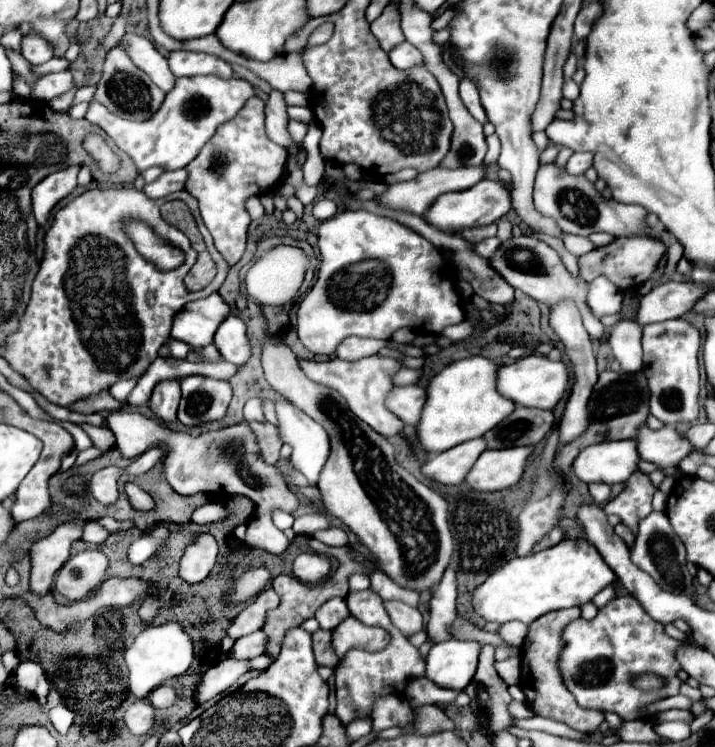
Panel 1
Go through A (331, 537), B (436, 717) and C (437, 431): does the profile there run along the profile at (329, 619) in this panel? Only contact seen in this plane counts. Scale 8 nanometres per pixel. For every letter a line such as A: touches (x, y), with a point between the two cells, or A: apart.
A: apart
B: apart
C: apart

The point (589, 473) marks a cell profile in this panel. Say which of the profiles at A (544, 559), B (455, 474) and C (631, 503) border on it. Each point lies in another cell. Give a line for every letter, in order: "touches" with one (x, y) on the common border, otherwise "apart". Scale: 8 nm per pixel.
A: apart
B: apart
C: touches (630, 475)

